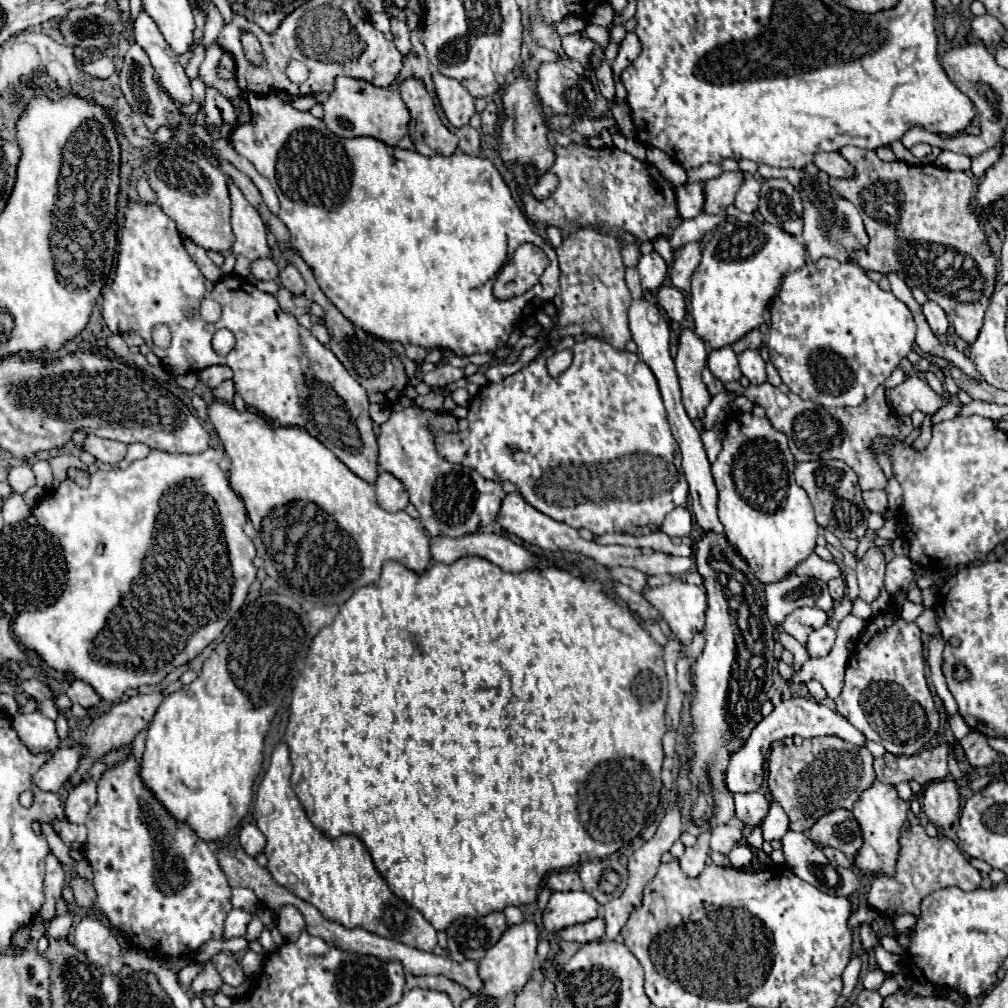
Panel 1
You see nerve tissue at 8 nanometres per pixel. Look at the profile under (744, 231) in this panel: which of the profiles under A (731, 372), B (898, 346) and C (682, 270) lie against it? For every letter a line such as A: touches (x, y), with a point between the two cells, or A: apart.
A: touches (720, 347)
B: touches (777, 290)
C: touches (696, 267)

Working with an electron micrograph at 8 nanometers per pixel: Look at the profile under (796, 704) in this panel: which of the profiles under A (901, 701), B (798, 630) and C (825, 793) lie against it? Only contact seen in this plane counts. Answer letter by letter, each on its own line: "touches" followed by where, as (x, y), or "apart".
A: touches (851, 724)
B: apart
C: touches (837, 737)

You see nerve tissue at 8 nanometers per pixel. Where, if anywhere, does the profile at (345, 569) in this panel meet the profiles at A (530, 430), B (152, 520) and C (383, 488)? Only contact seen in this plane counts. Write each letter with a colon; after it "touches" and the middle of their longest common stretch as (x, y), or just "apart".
A: apart
B: touches (237, 495)
C: touches (379, 504)

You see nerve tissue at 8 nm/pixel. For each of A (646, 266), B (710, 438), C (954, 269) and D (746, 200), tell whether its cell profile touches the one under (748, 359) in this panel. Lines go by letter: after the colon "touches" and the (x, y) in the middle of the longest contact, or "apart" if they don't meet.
A: apart
B: apart
C: apart
D: apart

